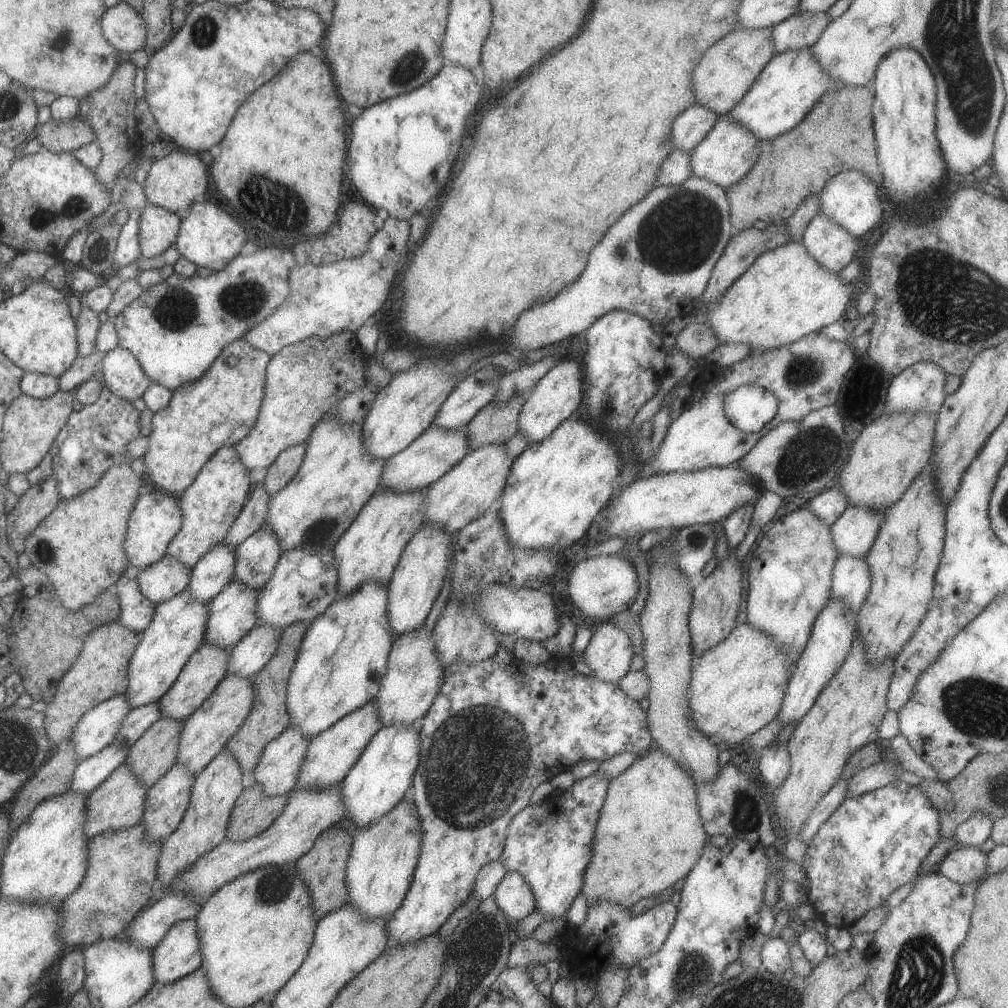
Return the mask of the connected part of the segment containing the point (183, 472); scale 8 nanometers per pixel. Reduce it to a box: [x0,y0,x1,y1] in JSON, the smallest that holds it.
[144,337,271,497]

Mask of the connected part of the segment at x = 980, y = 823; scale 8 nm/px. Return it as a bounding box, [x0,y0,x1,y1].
[955,812,993,847]

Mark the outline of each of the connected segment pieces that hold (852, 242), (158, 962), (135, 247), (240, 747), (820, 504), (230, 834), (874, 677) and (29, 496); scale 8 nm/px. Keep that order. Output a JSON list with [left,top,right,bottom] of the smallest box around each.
[[802,213,860,273],[153,919,203,984],[115,209,141,270],[225,623,306,772],[807,483,850,525],[227,783,287,841],[774,630,894,841],[7,476,61,554]]

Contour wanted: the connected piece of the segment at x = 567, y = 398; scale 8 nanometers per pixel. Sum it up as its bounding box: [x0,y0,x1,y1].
[519,358,585,445]

